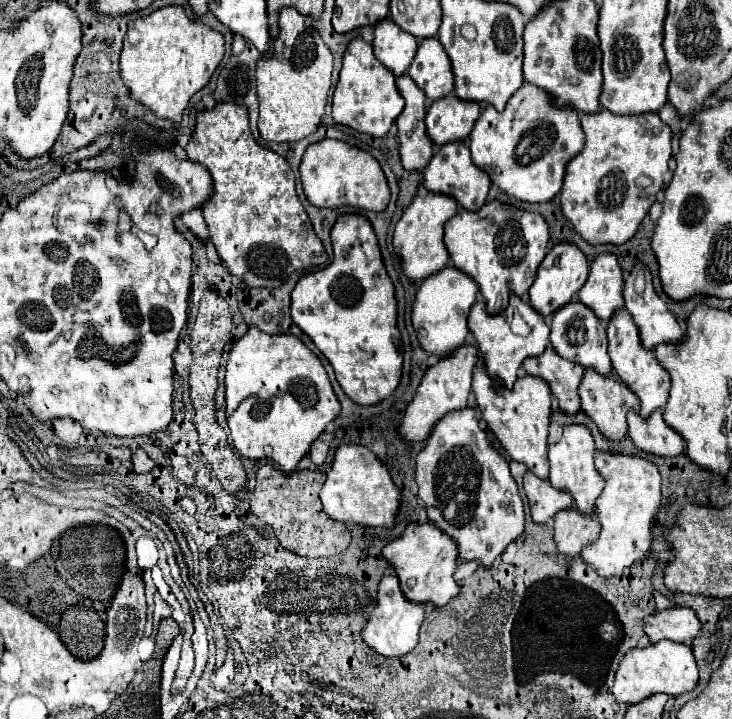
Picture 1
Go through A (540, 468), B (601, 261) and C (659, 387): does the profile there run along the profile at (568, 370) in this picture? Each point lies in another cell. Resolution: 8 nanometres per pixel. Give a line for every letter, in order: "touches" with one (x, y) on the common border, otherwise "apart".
A: touches (540, 378)
B: apart
C: apart

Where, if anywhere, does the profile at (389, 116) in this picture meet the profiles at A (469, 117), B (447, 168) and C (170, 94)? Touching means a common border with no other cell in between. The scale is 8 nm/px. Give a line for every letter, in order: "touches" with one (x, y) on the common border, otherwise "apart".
A: apart
B: apart
C: apart

